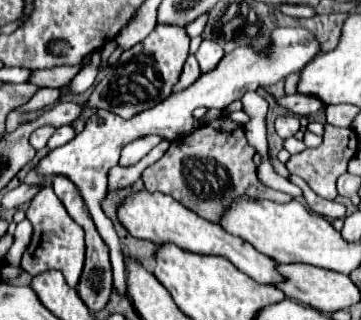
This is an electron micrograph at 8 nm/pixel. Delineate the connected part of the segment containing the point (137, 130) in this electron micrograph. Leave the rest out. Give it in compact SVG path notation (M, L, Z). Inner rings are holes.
M279 27L271 33L269 45L261 51L249 47L249 45L241 45L235 47L231 53L227 53L221 63L201 75L191 87L187 87L181 93L169 95L165 101L161 101L159 105L155 105L153 109L147 109L139 115L135 115L133 119L125 121L115 113L109 111L97 111L85 125L85 129L81 133L77 133L77 137L73 141L69 141L63 147L57 147L53 151L49 151L37 165L37 173L45 179L51 179L55 175L67 177L69 181L73 181L73 185L77 187L79 195L85 199L87 207L91 209L91 217L95 221L95 227L99 231L99 235L103 237L103 241L107 243L109 251L123 251L119 237L113 229L111 219L105 217L105 213L101 211L99 203L107 193L107 173L111 167L115 167L119 163L119 155L121 149L131 143L133 139L145 137L145 135L159 135L163 139L175 141L181 139L183 135L187 135L189 131L195 129L197 121L193 119L193 111L197 107L209 107L209 109L223 109L229 103L233 103L235 99L241 99L247 91L255 91L259 87L271 87L275 85L279 79L285 79L289 73L297 73L301 71L301 67L305 67L315 55L319 55L321 45L317 41L317 37L303 27Z

